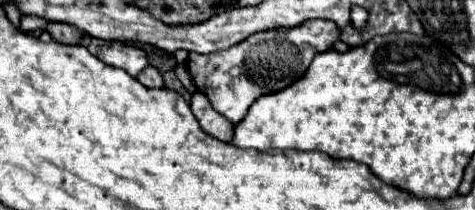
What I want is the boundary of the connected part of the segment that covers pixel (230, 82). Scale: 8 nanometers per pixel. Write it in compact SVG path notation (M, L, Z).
M304 22L304 26L296 26L296 30L266 30L264 34L254 34L248 42L240 42L240 46L232 46L220 54L190 54L186 66L196 88L210 98L214 110L232 124L238 124L256 98L294 84L304 76L312 58L330 50L338 38L340 34L336 34L332 22Z

